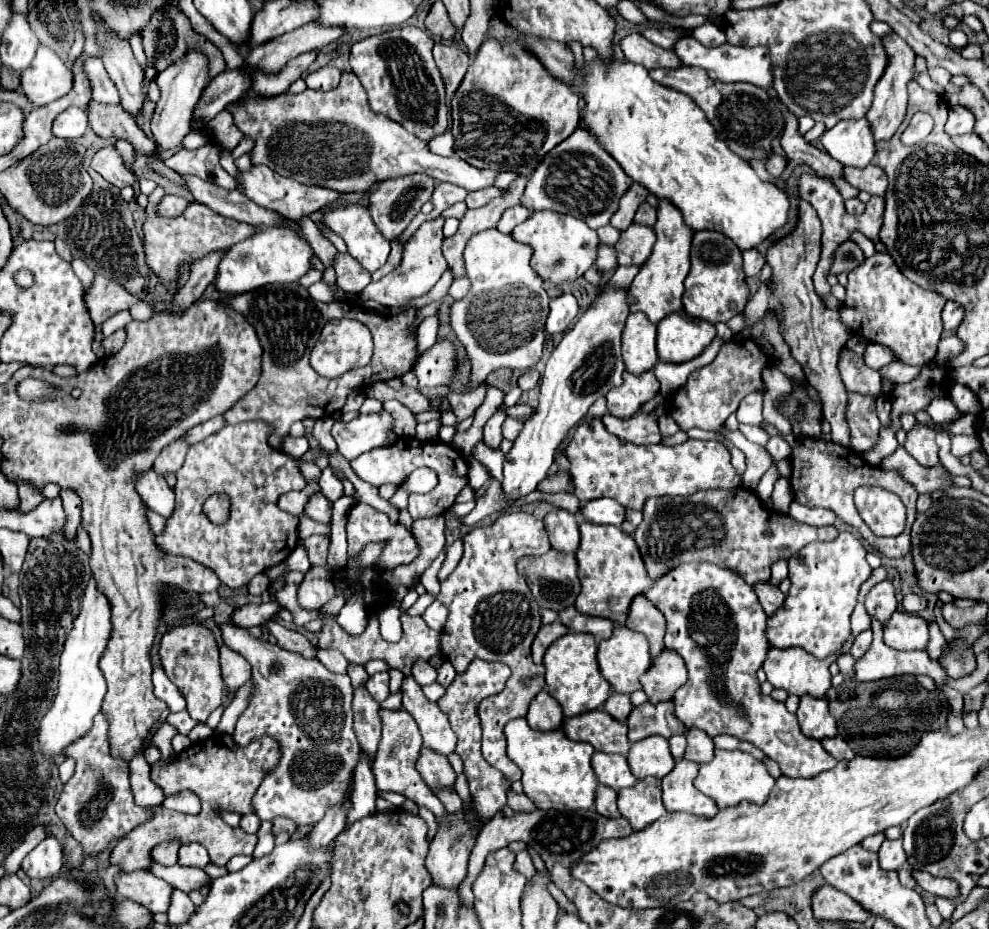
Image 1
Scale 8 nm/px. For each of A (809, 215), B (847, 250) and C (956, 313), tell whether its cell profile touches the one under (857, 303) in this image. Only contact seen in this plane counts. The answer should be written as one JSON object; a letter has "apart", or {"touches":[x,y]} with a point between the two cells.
{"A":{"touches":[843,321]},"B":{"touches":[858,264]},"C":{"touches":[941,316]}}

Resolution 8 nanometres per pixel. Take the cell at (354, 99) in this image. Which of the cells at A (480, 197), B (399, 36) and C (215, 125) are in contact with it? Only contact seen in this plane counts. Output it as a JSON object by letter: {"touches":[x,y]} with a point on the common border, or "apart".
{"A":{"touches":[479,188]},"B":{"touches":[383,113]},"C":{"touches":[233,121]}}

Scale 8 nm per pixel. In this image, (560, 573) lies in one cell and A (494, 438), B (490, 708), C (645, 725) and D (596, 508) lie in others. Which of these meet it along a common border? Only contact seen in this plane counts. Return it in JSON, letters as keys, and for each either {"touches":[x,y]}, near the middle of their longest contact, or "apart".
{"A":"apart","B":{"touches":[525,578]},"C":"apart","D":"apart"}

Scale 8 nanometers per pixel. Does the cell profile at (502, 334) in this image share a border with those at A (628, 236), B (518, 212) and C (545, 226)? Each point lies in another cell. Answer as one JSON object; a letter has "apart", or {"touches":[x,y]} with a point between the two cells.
{"A":"apart","B":{"touches":[501,231]},"C":{"touches":[530,258]}}

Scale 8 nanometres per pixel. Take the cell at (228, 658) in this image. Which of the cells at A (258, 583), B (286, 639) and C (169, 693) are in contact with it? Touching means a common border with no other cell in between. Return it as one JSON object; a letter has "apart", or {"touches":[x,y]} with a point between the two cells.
{"A":"apart","B":"apart","C":"apart"}

